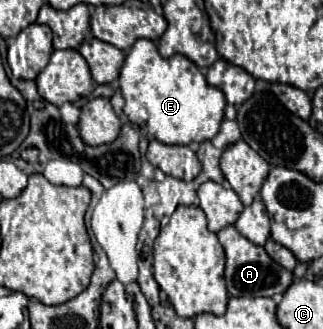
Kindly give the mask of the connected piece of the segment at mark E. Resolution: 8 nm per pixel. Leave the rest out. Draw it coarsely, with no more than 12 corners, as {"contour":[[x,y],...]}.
{"contour":[[137,39],[123,113],[161,143],[209,141],[225,95],[185,55]]}

